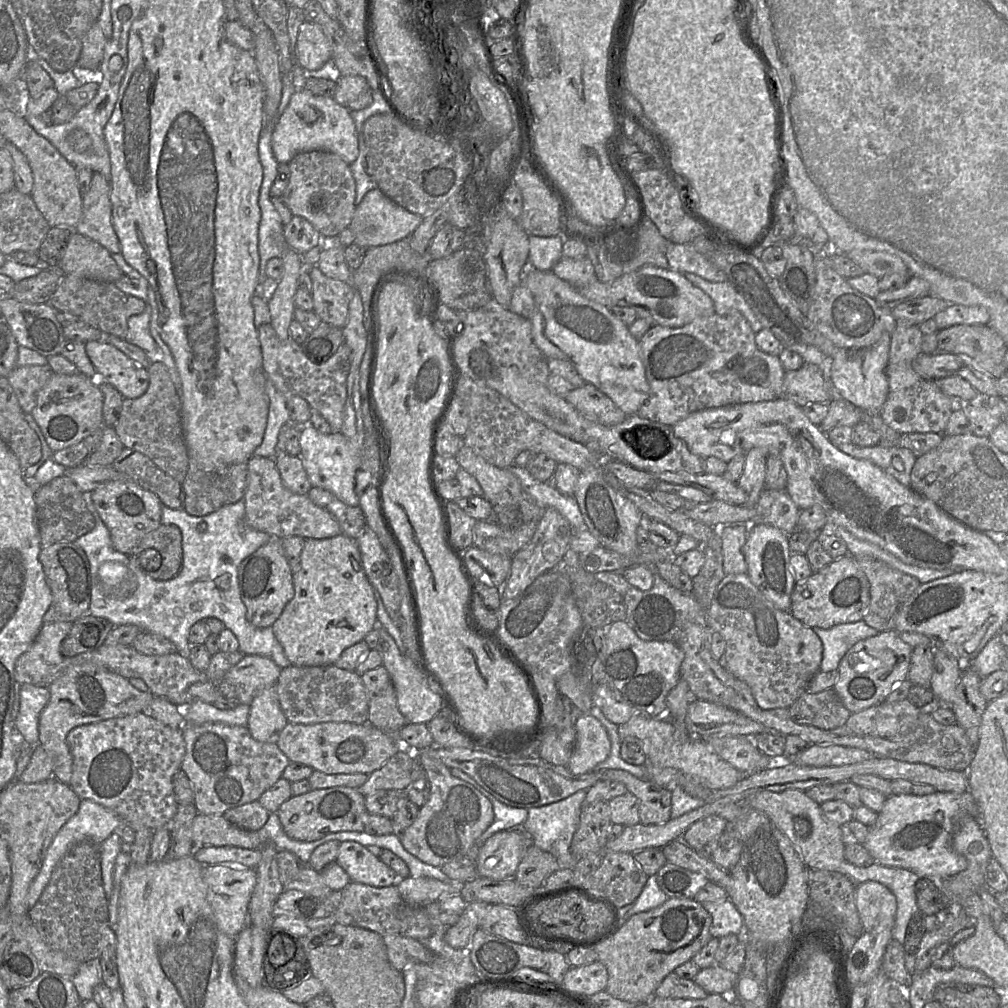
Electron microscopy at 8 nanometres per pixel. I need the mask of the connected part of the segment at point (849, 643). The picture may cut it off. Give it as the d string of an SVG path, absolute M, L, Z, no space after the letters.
M863 620L853 623L838 624L828 629L812 628L822 643L820 671L836 671L845 653L858 641L879 633Z

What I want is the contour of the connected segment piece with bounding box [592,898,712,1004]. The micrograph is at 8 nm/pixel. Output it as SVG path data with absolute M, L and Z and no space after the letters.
M669 898L656 908L631 916L619 930L592 947L607 969L605 991L630 1003L648 1002L668 974L710 941L711 924L712 916L694 899Z

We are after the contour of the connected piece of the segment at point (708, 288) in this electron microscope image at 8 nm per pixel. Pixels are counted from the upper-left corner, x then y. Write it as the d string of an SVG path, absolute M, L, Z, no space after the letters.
M683 272L682 274L694 286L700 288L712 299L716 314L723 316L730 310L737 310L746 318L755 333L763 329L763 326L744 297L730 282L710 282L696 274L689 272Z

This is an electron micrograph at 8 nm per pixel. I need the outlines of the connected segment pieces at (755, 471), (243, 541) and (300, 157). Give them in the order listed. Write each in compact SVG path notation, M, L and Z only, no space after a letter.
M755 447L746 453L746 459L738 486L745 492L747 501L745 505L755 507L761 491L765 488L765 469L768 452L765 448Z
M82 492L82 498L95 520L94 529L74 541L85 552L90 566L91 601L87 614L104 618L115 627L130 624L139 627L142 632L161 635L170 640L175 645L176 652L185 658L189 655L191 645L188 641L190 628L198 621L217 618L234 633L239 642L238 651L242 654L268 657L281 669L291 665L281 644L275 637L272 627L258 628L253 626L246 618L247 610L240 598L238 588L239 565L272 538L269 534L255 530L246 524L243 499L234 504L225 505L204 516L193 516L183 508L171 509L162 505L161 524L175 525L181 531L183 562L178 576L171 580L160 581L142 573L131 563L128 555L113 548L109 531L92 503L91 492Z
M312 150L296 154L288 163L289 182L283 202L295 216L309 221L324 240L336 238L347 228L355 213L356 184L350 164L336 154Z

